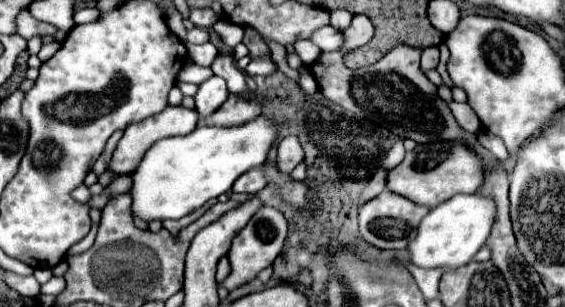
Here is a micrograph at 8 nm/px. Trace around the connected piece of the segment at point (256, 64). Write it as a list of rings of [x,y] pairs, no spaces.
[[[270,57],[251,58],[250,63],[245,68],[245,74],[249,76],[262,75],[268,76],[276,71],[276,64]]]

